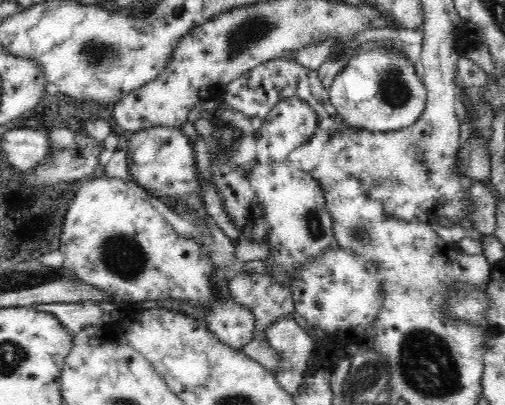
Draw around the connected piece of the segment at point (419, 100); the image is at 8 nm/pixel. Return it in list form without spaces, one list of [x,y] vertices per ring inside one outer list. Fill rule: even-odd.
[[[370,42],[353,54],[333,79],[329,98],[348,126],[384,132],[414,125],[425,110],[427,89],[402,48],[393,43]]]

